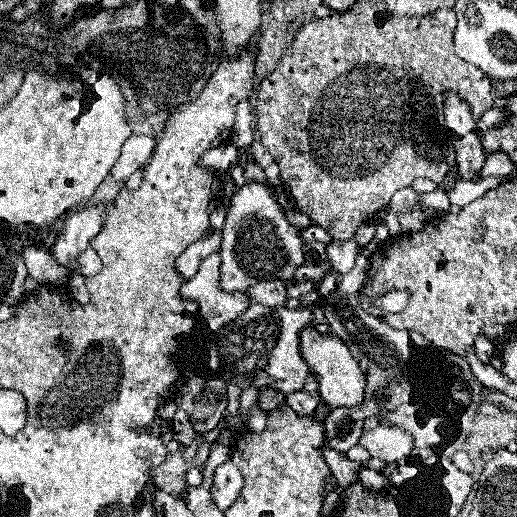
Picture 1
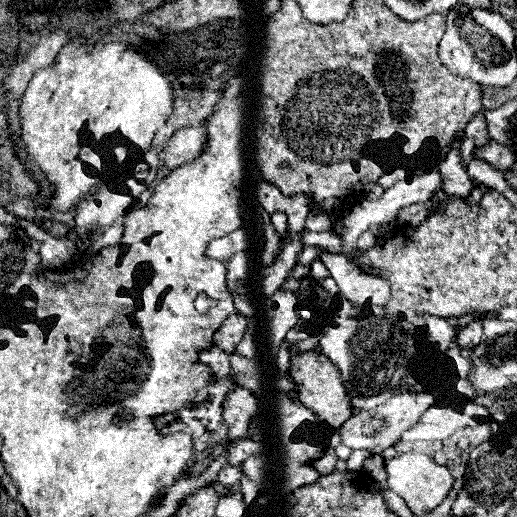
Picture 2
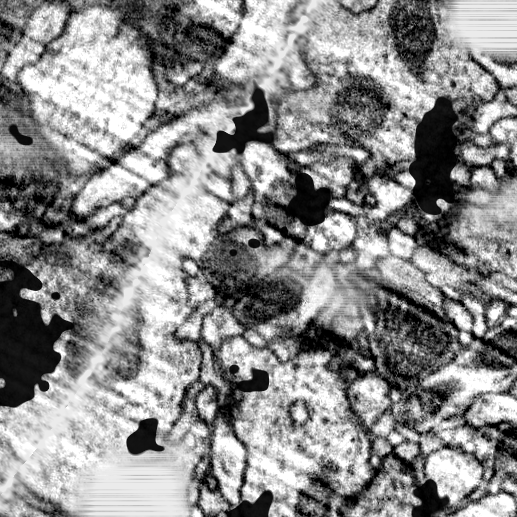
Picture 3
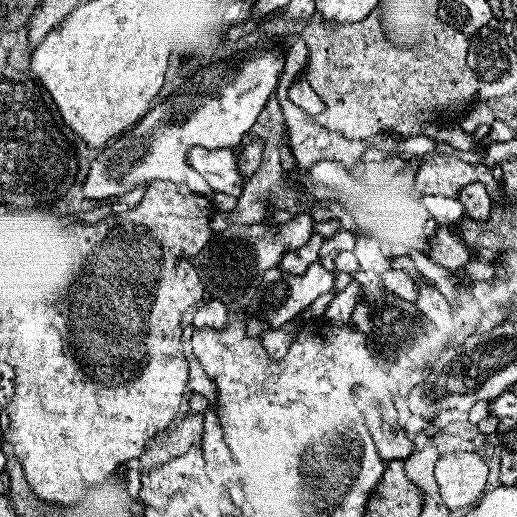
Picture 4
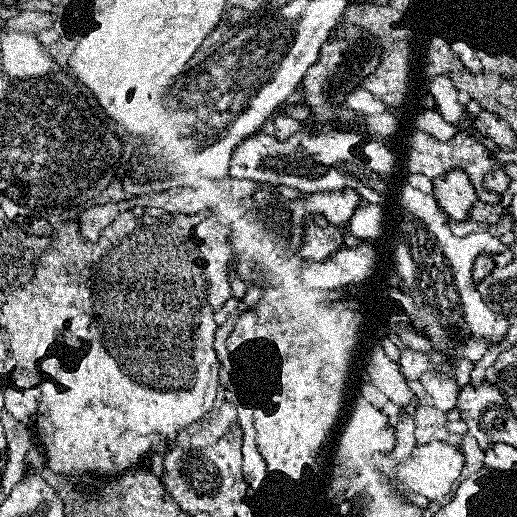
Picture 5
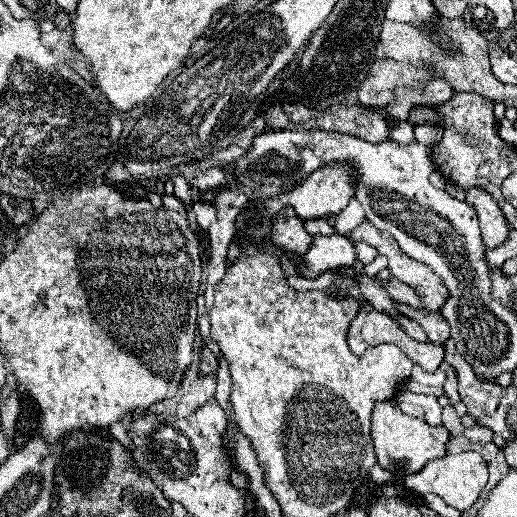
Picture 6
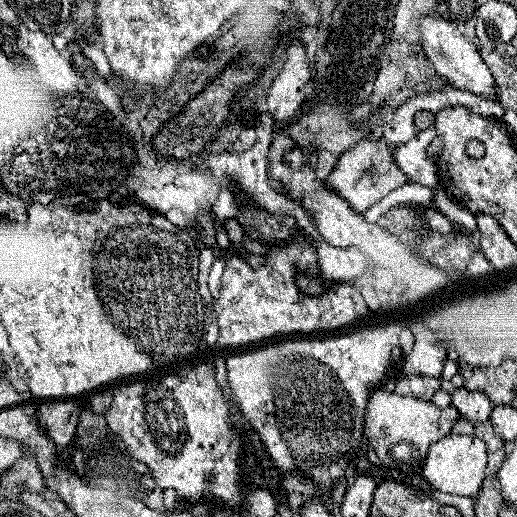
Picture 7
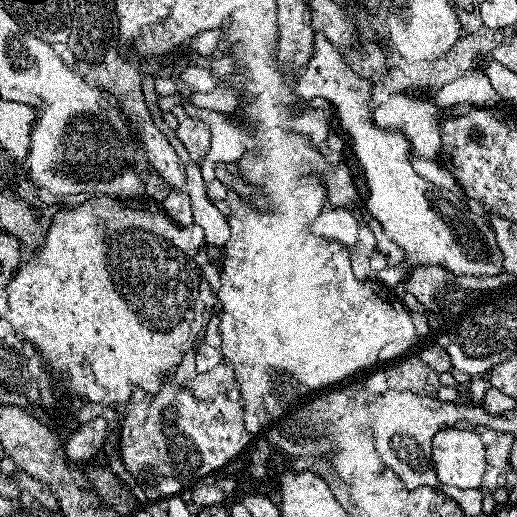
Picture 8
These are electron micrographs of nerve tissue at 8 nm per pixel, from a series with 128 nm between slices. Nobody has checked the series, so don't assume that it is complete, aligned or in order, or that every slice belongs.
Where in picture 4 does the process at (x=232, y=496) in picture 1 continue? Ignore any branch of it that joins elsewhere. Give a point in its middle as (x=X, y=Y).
(x=221, y=463)

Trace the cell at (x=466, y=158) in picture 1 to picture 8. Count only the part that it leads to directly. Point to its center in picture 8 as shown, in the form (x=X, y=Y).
(x=513, y=239)

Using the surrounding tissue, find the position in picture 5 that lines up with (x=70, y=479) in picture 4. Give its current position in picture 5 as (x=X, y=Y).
(x=96, y=486)

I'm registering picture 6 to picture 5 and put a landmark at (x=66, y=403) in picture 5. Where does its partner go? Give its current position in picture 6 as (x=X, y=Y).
(x=48, y=392)

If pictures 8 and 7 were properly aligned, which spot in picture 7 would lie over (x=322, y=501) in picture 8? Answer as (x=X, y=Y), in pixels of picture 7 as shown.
(x=323, y=495)

